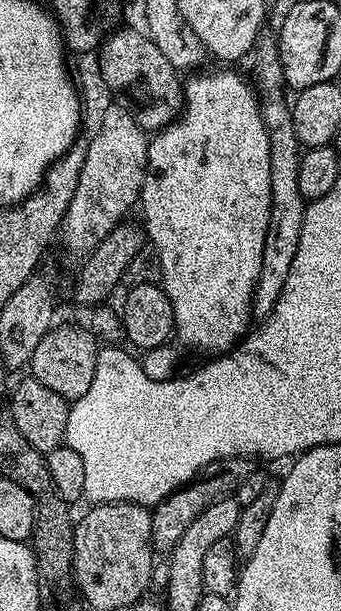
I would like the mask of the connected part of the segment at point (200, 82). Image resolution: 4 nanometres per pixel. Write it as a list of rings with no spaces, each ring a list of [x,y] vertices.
[[[222,66],[219,72],[199,71],[197,74],[191,75],[184,84],[184,103],[177,119],[171,121],[162,131],[155,131],[152,139],[148,143],[148,158],[146,159],[146,176],[142,180],[142,194],[140,197],[140,209],[142,208],[142,220],[144,223],[145,239],[148,241],[149,247],[154,249],[156,255],[160,258],[160,270],[162,271],[162,283],[160,287],[166,291],[168,298],[172,302],[172,310],[174,311],[174,336],[186,348],[195,348],[198,352],[210,352],[206,354],[225,354],[235,347],[247,335],[248,329],[251,327],[252,309],[250,303],[254,297],[254,287],[260,278],[260,258],[264,258],[264,238],[268,234],[268,218],[270,217],[270,195],[272,194],[272,170],[270,169],[270,139],[268,138],[268,130],[266,123],[262,117],[262,106],[260,97],[251,81],[246,80],[238,72],[233,72],[233,67]]]

